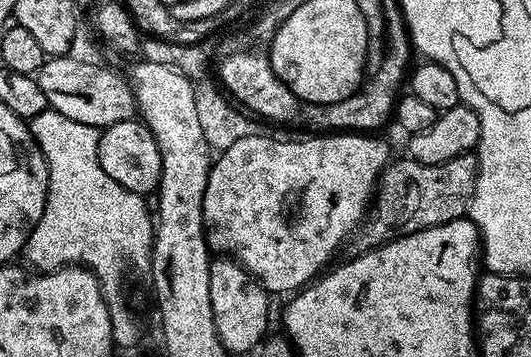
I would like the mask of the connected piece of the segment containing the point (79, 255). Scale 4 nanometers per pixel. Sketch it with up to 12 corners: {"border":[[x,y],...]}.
{"border":[[29,120],[47,158],[39,273],[93,272],[111,338],[137,318],[127,263],[150,272],[144,196],[101,169],[100,128]]}

